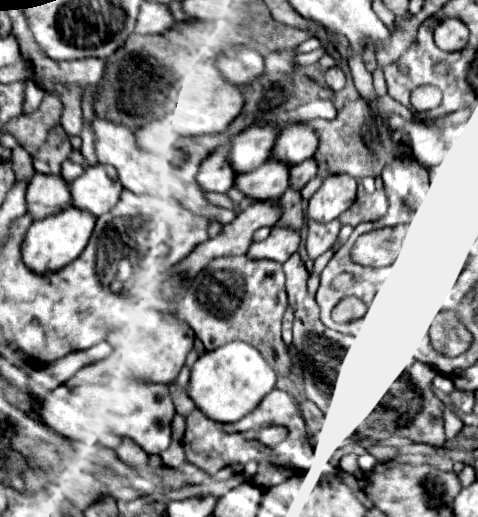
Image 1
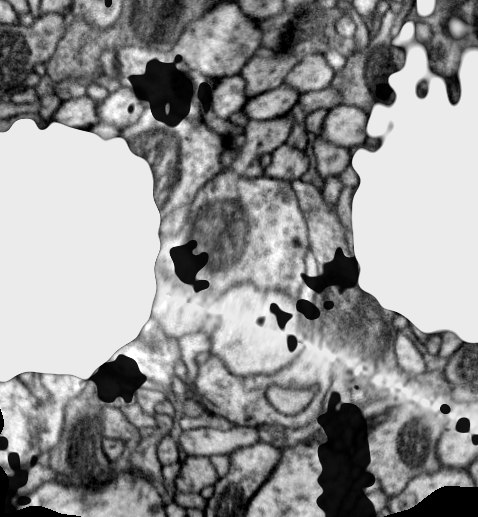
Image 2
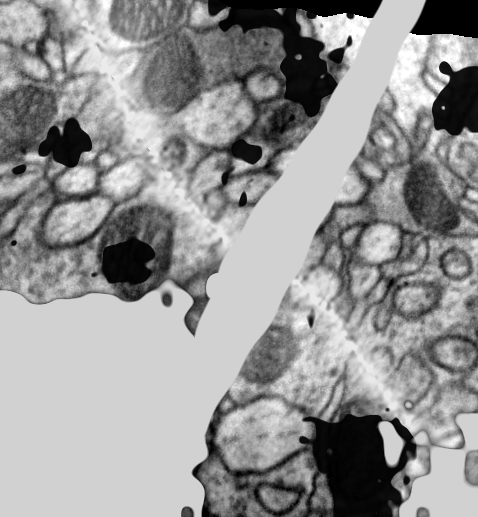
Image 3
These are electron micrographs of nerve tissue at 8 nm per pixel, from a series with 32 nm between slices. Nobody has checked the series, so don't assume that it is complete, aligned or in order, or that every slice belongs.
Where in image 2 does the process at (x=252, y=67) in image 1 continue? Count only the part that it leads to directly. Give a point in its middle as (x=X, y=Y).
(x=262, y=3)

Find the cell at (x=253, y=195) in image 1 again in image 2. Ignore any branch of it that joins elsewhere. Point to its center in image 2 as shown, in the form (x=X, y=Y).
(x=275, y=104)

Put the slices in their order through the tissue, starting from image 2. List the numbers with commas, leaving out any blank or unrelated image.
2, 3, 1

